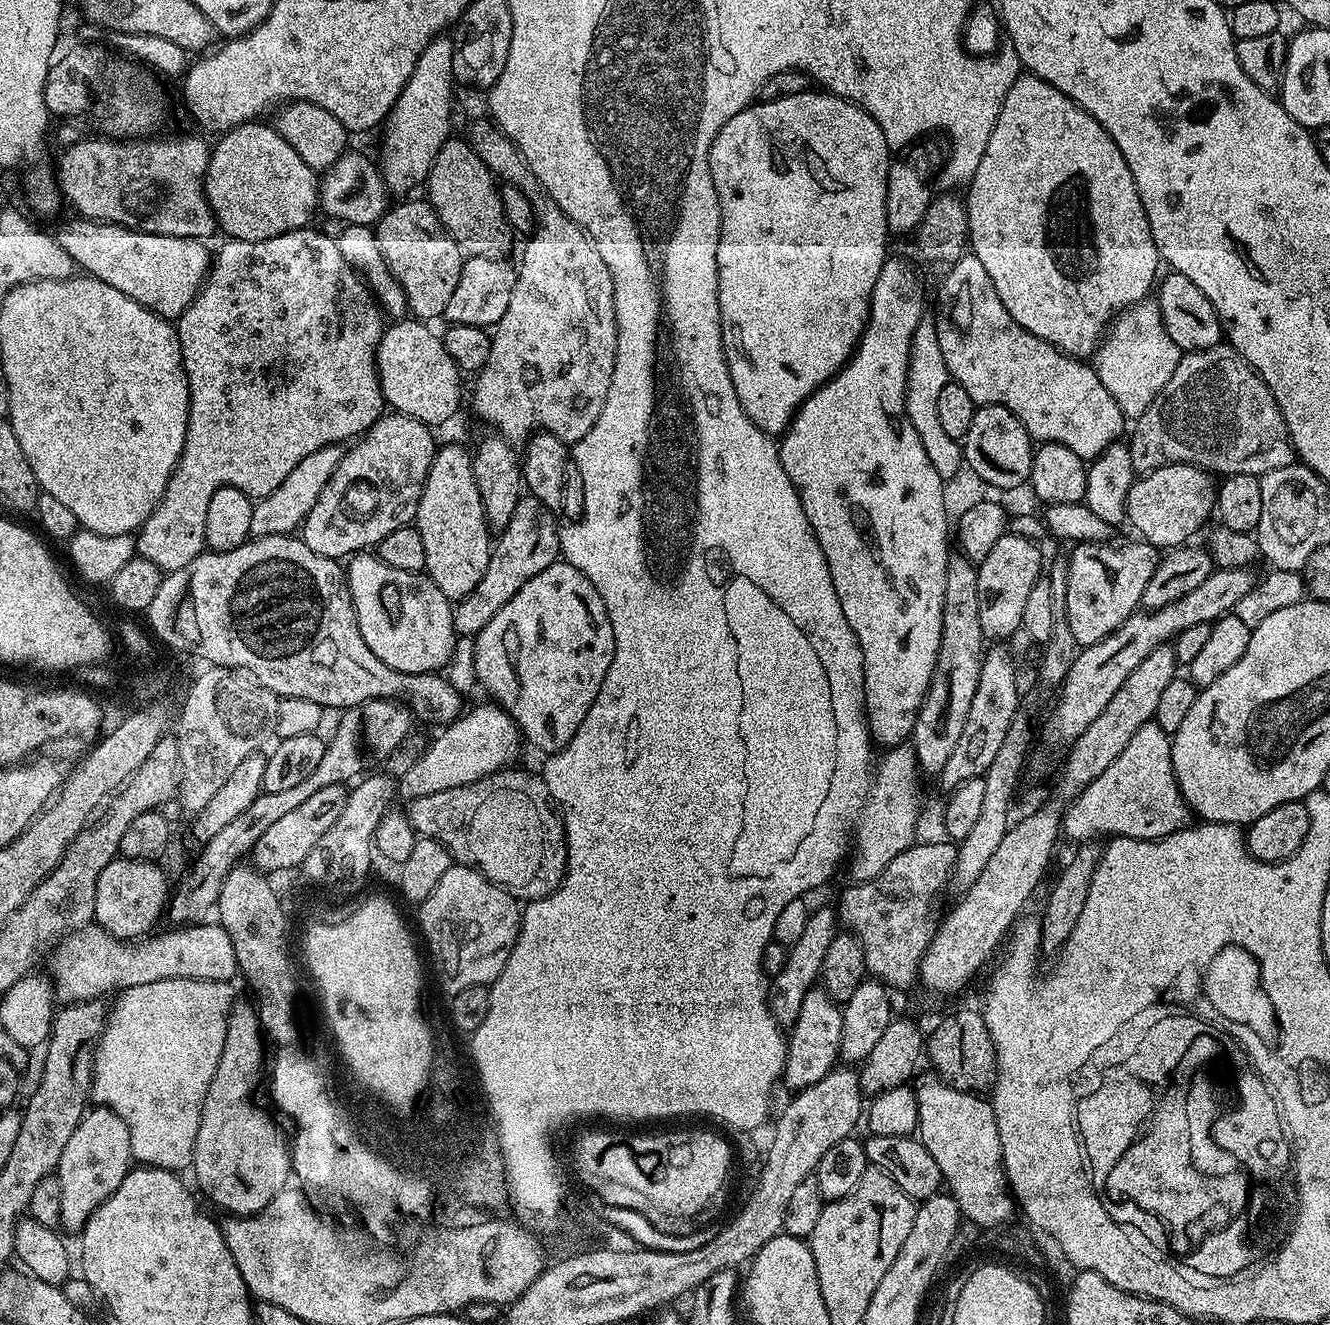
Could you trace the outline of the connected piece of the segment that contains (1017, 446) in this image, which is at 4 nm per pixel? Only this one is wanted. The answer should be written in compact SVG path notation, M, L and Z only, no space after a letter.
M981 404L974 414L974 422L962 441L964 463L983 481L991 486L1016 490L1027 481L1032 469L1034 441L1029 436L1026 426L1006 410L1001 404Z

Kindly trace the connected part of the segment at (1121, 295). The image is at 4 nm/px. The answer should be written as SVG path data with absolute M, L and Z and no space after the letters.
M1022 74L1014 86L1010 86L1002 102L1002 110L998 110L998 122L994 122L990 142L986 142L986 154L982 154L982 162L978 162L978 170L974 170L974 178L967 185L967 192L970 252L978 258L978 262L982 262L982 266L986 266L986 274L990 274L994 290L998 290L1002 306L1010 310L1010 318L1014 318L1018 326L1030 330L1030 334L1050 342L1068 356L1091 357L1114 317L1153 291L1158 280L1156 267L1161 267L1162 261L1150 234L1150 222L1146 218L1142 198L1138 198L1138 186L1134 186L1134 174L1130 174L1130 166L1126 158L1122 158L1122 150L1118 150L1114 138L1106 134L1104 127L1089 112L1079 108L1069 96L1062 94L1062 90L1050 86L1050 82L1031 74Z

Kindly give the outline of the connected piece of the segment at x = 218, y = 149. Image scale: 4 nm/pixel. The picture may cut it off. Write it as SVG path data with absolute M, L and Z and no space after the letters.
M249 122L247 124L239 124L236 128L231 128L230 131L223 133L219 137L217 144L211 145L208 153L208 169L204 175L204 193L208 199L208 205L212 207L212 213L216 215L216 223L219 231L225 232L224 236L233 240L262 240L274 238L276 235L286 234L287 231L296 231L299 228L309 227L312 216L312 211L317 211L318 208L318 176L312 171L310 166L306 166L306 162L302 162L302 158L298 158L294 148L288 142L282 139L276 133L275 127L271 123L260 124L264 122Z

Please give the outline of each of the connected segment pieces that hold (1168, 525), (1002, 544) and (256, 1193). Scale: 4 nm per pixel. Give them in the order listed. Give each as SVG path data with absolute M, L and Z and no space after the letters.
M1167 464L1161 468L1153 468L1143 478L1137 479L1128 492L1127 523L1133 524L1140 531L1139 539L1145 544L1153 544L1158 550L1171 550L1189 543L1188 540L1200 527L1209 523L1208 515L1213 515L1216 507L1216 490L1218 484L1213 473L1197 468L1195 464Z
M1006 534L994 542L990 554L979 561L978 574L978 618L982 618L982 634L996 642L999 636L1012 636L1021 631L1022 609L1034 582L1042 579L1040 572L1041 545L1026 537Z
M251 1003L233 1004L226 1022L222 1062L206 1094L202 1122L198 1124L198 1138L194 1142L192 1168L200 1183L199 1191L204 1191L232 1218L256 1215L283 1188L289 1187L293 1175L289 1141L280 1133L279 1126L252 1101L266 1072L264 1044L266 1040L255 1007Z

